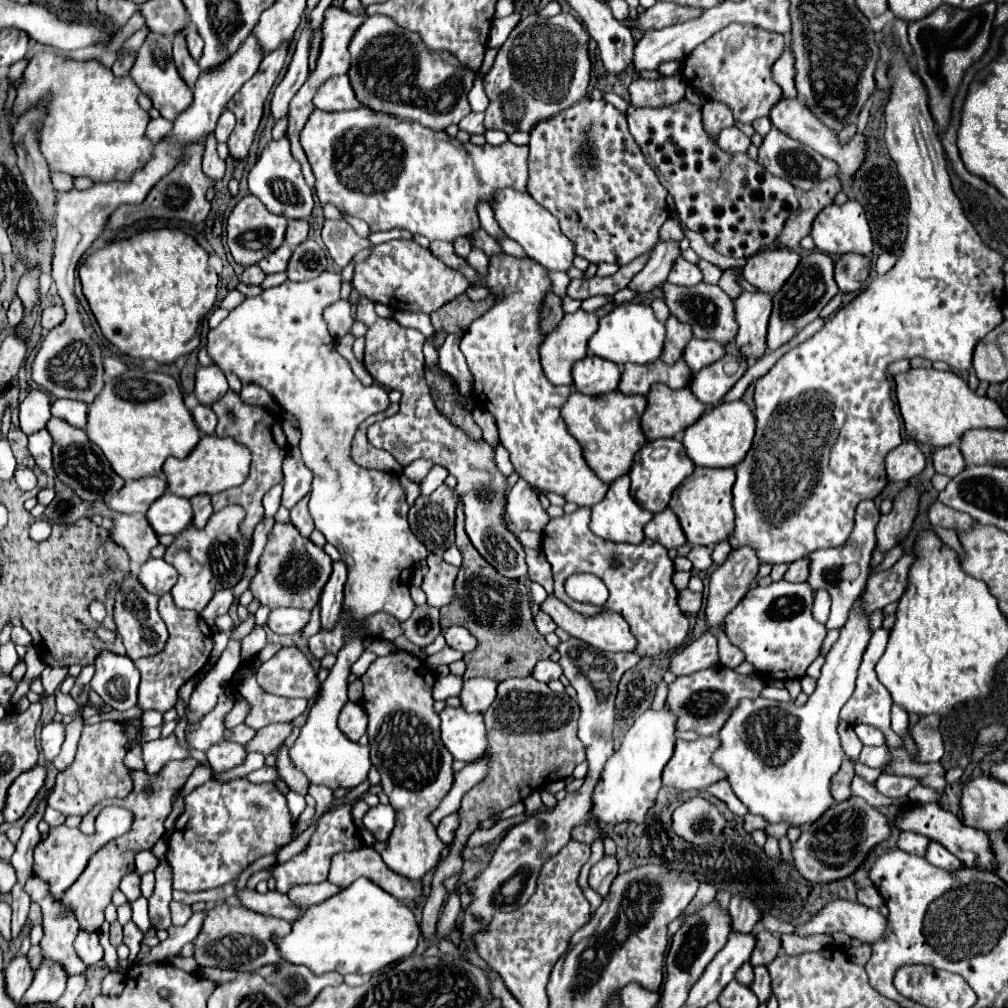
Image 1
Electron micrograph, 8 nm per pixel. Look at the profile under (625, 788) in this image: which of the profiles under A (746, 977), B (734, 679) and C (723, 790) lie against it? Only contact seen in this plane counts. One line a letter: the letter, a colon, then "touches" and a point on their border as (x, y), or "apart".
A: apart
B: touches (673, 715)
C: apart

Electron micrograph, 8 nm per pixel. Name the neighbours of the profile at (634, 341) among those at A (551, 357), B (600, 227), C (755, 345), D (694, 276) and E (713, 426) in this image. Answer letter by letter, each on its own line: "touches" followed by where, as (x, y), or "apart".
A: touches (592, 335)
B: apart
C: apart
D: apart
E: apart

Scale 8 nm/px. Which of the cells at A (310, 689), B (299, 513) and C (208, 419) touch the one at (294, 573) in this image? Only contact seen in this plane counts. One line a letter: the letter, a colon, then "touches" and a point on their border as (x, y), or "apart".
A: apart
B: touches (298, 530)
C: apart

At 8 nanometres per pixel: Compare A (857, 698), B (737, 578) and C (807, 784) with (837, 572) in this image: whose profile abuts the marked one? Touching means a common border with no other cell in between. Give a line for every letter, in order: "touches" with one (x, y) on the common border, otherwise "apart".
A: apart
B: apart
C: touches (847, 619)

